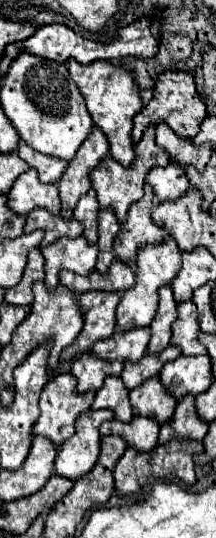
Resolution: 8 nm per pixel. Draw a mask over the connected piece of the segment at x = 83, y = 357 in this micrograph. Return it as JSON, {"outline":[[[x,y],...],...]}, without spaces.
{"outline":[[[90,352],[80,354],[74,364],[72,364],[72,374],[78,380],[76,390],[88,392],[88,390],[98,390],[108,376],[120,376],[122,372],[122,362],[106,362],[102,358],[92,356]]]}

